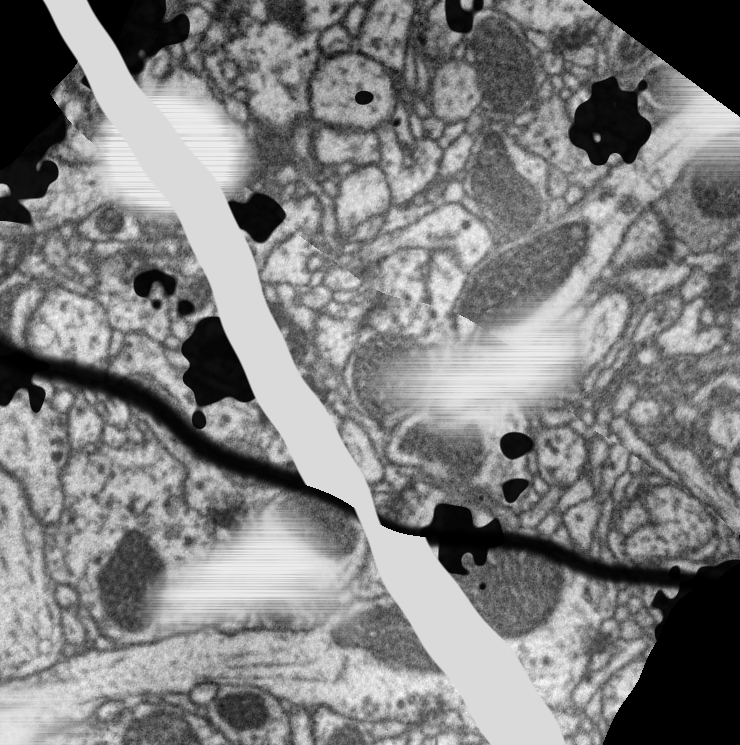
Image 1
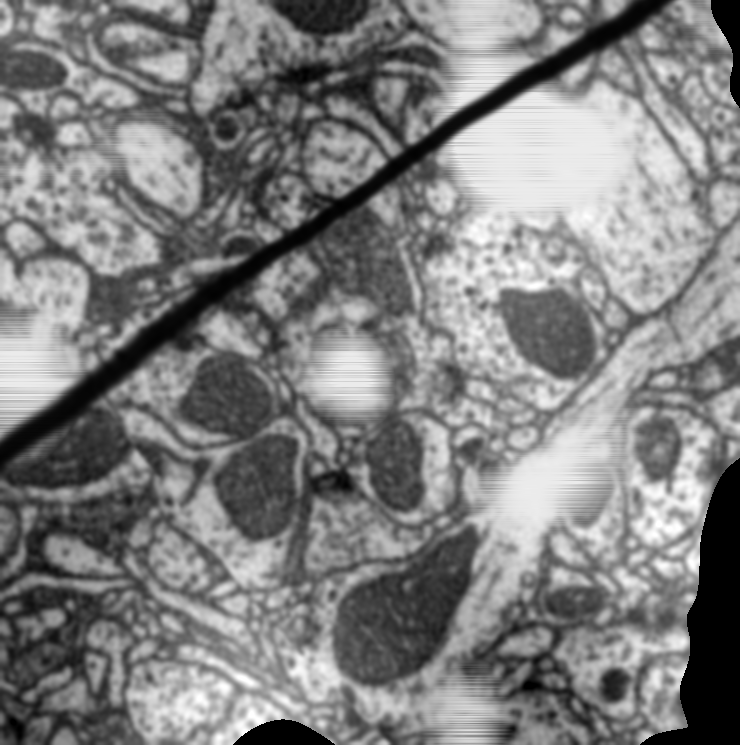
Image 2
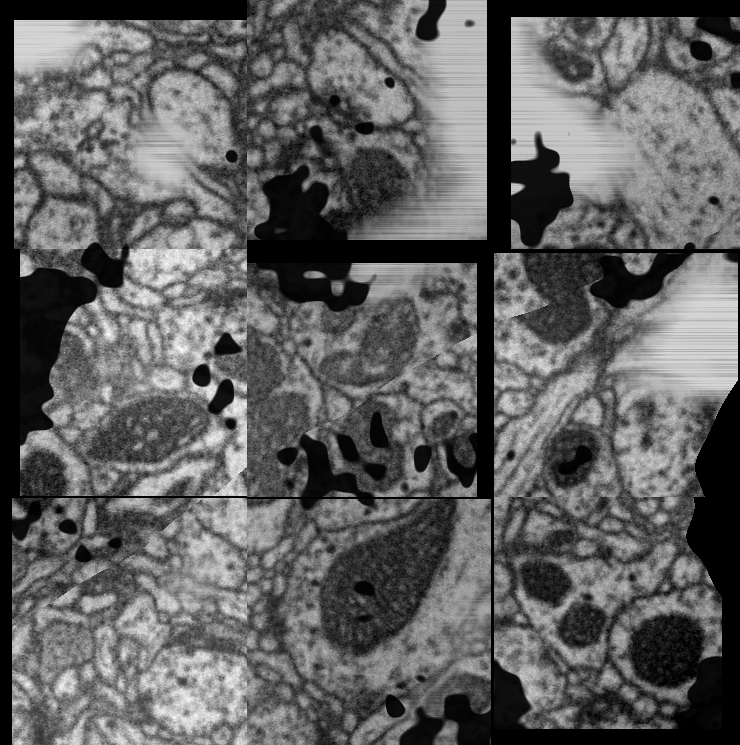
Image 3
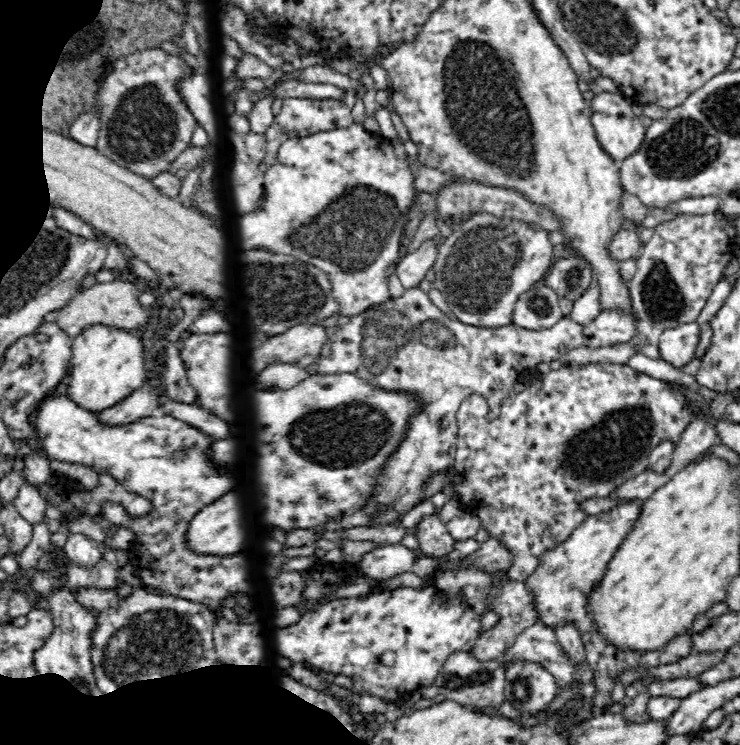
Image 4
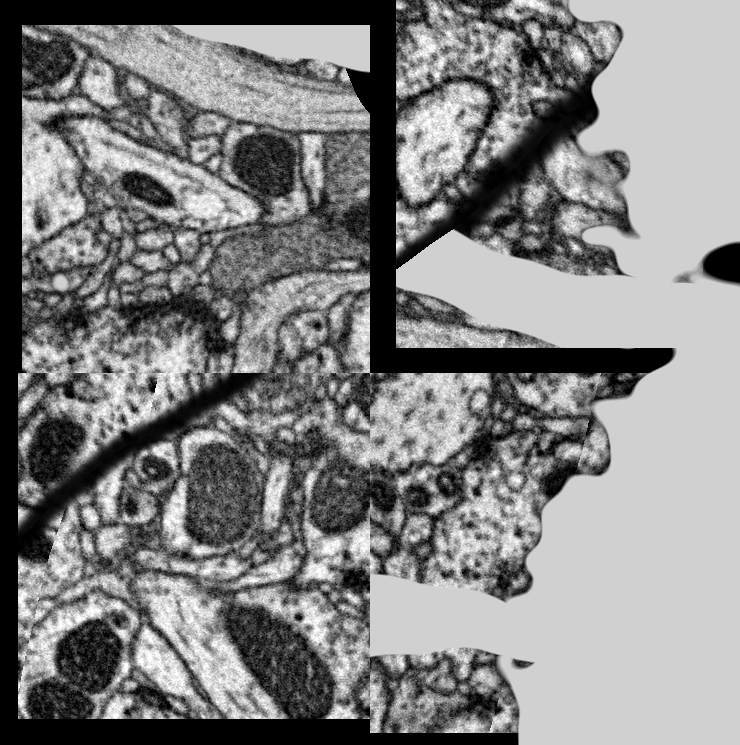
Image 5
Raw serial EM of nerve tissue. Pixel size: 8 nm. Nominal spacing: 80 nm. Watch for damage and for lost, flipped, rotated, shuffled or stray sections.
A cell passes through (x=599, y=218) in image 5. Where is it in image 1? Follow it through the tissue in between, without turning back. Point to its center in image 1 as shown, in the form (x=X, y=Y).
(x=455, y=95)

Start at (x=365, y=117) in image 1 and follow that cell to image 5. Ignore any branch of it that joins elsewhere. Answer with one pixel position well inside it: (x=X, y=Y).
(x=579, y=166)

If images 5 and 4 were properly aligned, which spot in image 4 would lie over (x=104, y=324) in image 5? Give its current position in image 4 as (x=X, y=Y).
(x=306, y=37)

